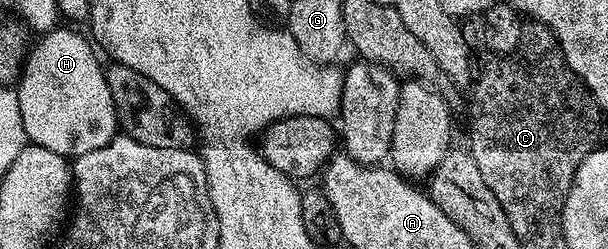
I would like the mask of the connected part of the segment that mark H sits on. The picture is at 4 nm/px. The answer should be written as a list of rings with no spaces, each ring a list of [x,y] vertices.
[[[55,28],[43,33],[38,43],[33,43],[26,56],[26,67],[16,83],[20,100],[20,120],[24,120],[24,132],[29,145],[46,148],[59,158],[73,160],[84,156],[84,152],[96,152],[96,148],[104,148],[119,133],[118,113],[112,104],[112,92],[108,92],[106,71],[103,63],[98,63],[90,42],[82,34],[74,30]]]

